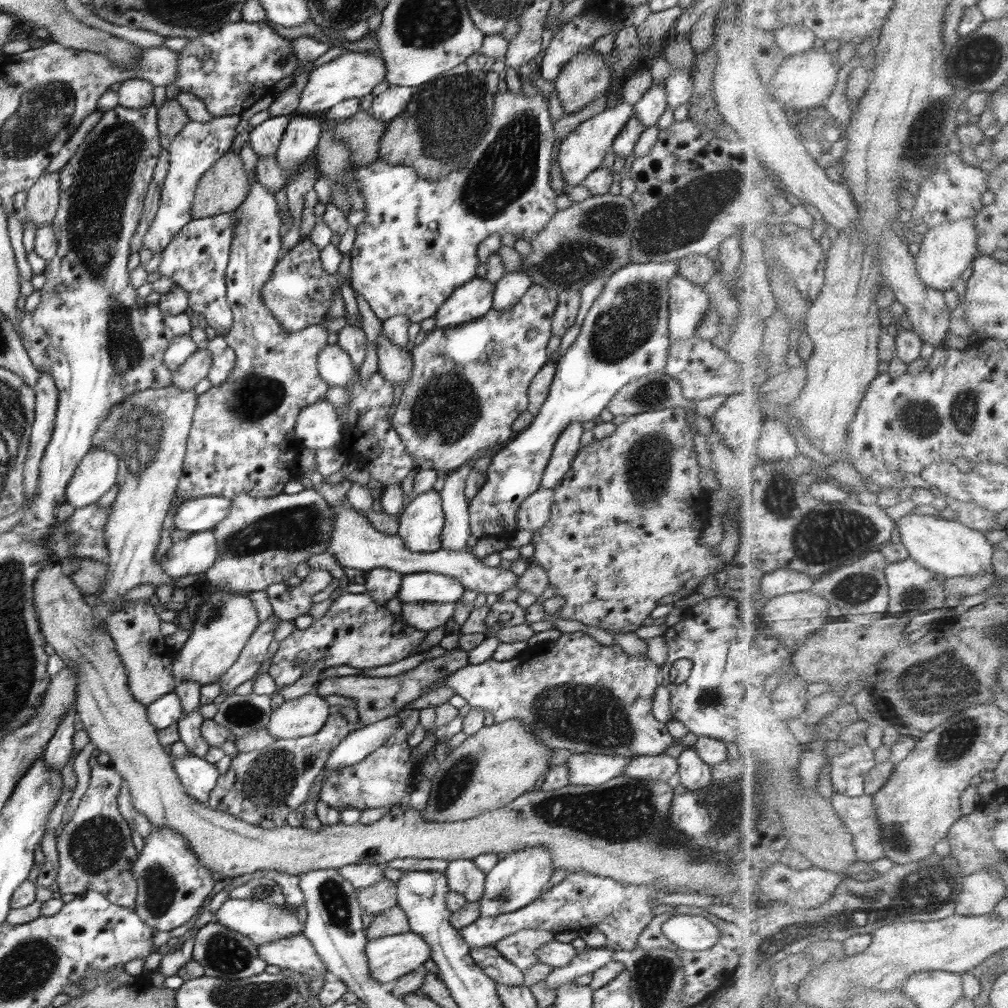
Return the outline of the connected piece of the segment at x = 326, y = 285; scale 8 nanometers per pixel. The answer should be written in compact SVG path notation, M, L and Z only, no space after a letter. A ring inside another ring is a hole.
M300 240L290 251L278 256L272 277L260 291L264 306L274 314L288 334L296 334L308 326L323 323L330 309L332 295L341 288L340 277L324 270L319 254L319 248L312 241Z

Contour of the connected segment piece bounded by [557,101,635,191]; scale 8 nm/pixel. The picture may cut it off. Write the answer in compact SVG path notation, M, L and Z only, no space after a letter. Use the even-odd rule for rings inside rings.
M624 101L612 108L606 107L606 110L600 111L600 114L581 122L566 138L561 140L557 160L562 171L562 178L567 184L566 191L581 184L591 172L602 166L604 157L613 151L615 136L620 134L634 112L633 106Z

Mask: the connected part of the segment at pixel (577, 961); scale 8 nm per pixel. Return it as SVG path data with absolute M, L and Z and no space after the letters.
M607 946L595 949L586 948L586 950L578 953L576 958L566 966L554 968L542 982L542 985L555 989L562 983L575 981L578 976L596 972L596 970L604 968L613 960L614 951Z

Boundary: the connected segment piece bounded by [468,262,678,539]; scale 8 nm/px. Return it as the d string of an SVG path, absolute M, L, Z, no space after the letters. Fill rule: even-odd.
M676 262L631 263L616 270L606 282L598 299L592 304L580 334L566 353L557 354L556 372L548 397L533 421L506 447L492 457L486 470L486 480L474 498L469 501L471 534L478 539L497 537L506 532L516 532L517 512L521 502L534 494L550 460L555 442L566 426L580 422L599 421L601 412L608 407L616 393L633 380L649 374L664 373L668 358L668 284L678 274Z

